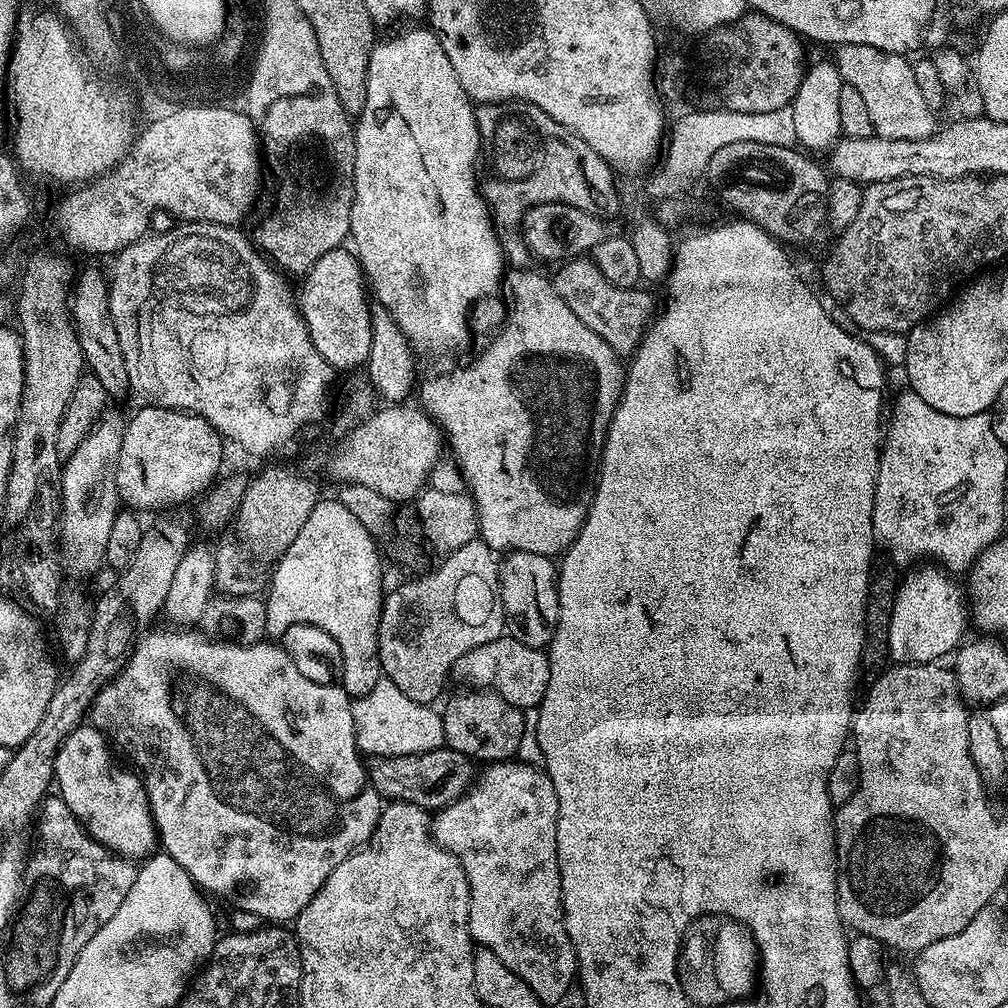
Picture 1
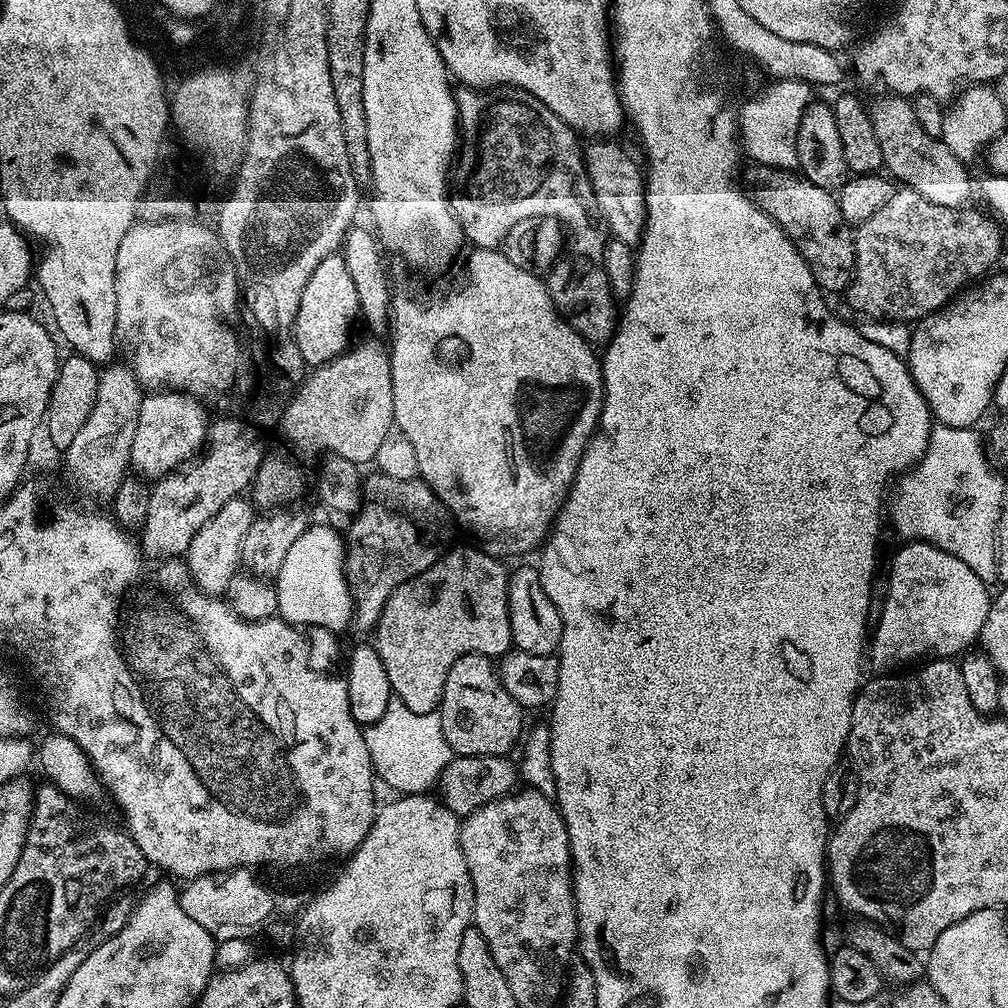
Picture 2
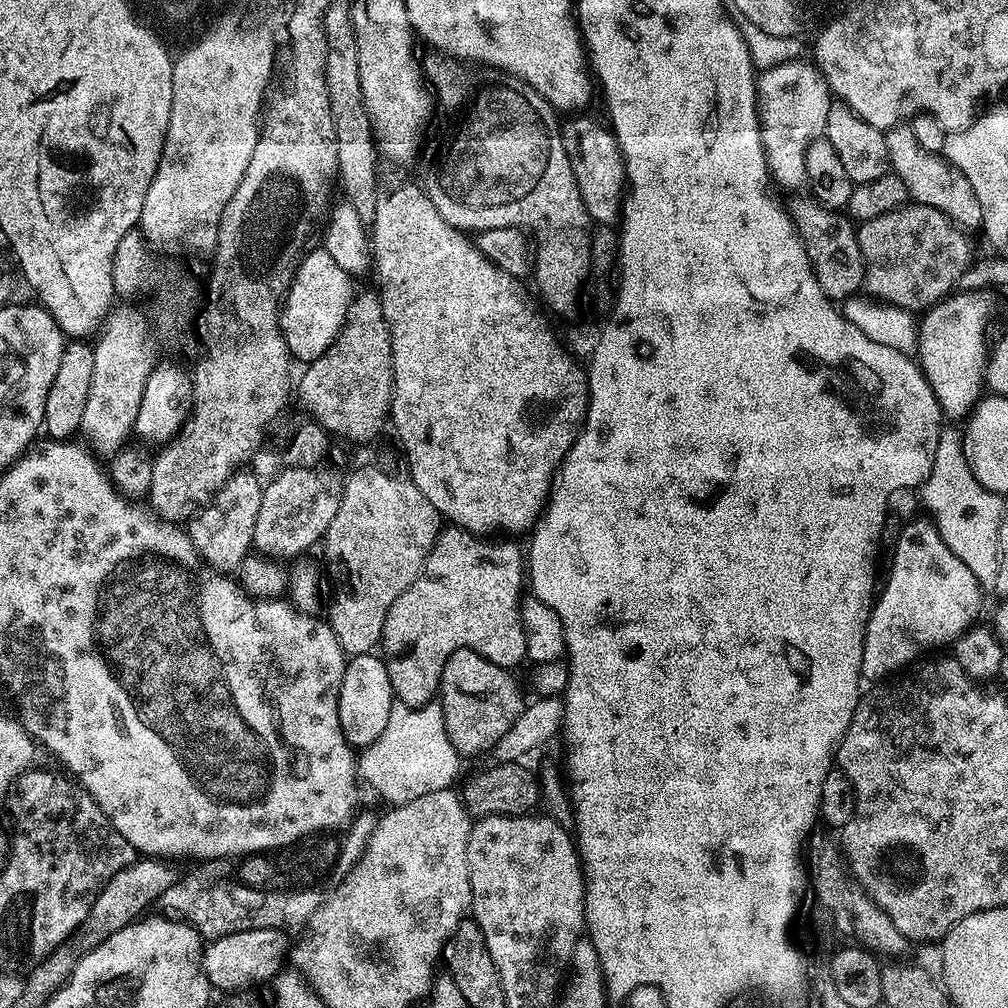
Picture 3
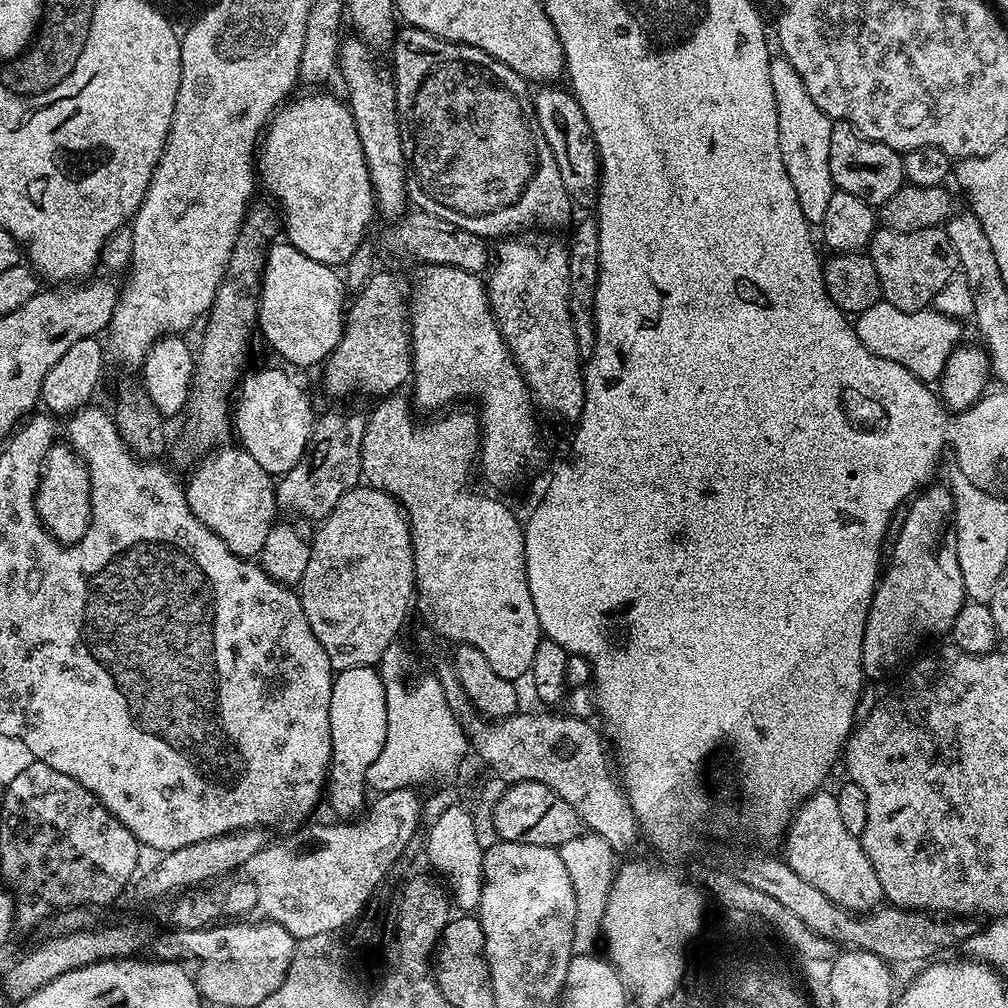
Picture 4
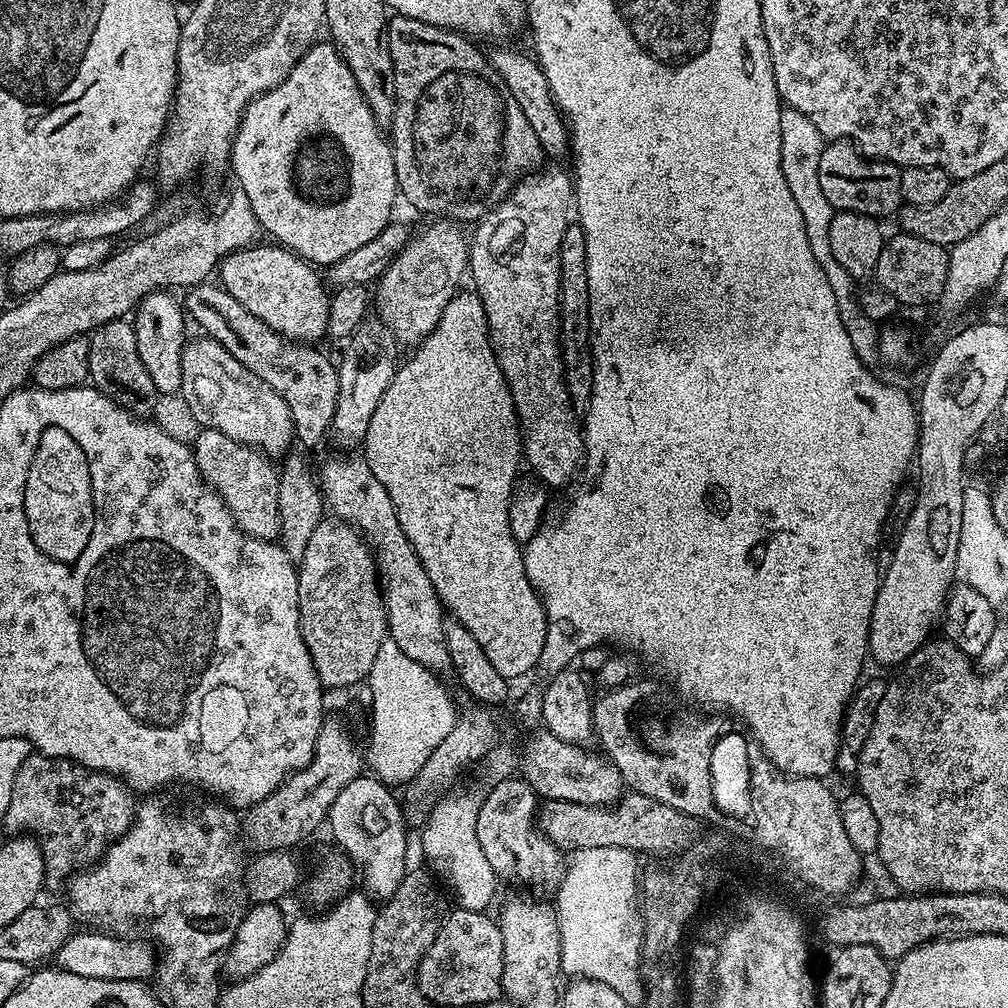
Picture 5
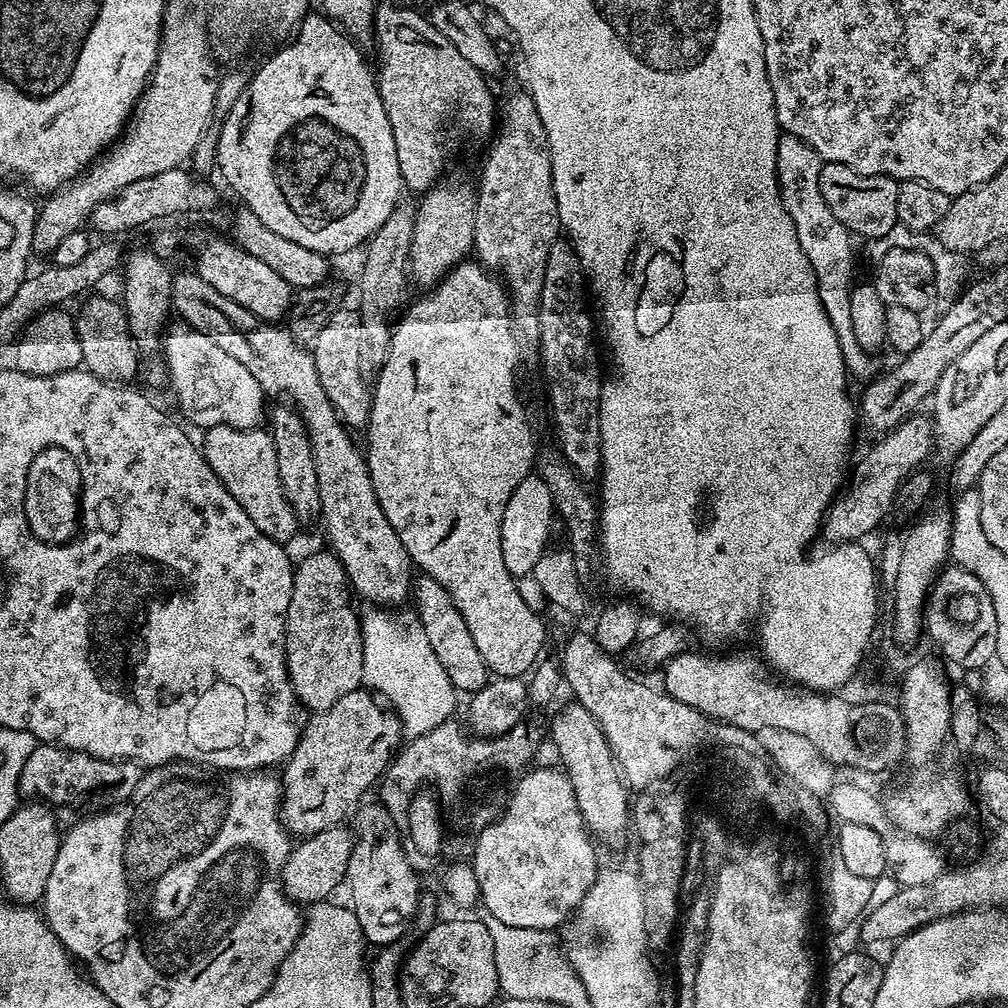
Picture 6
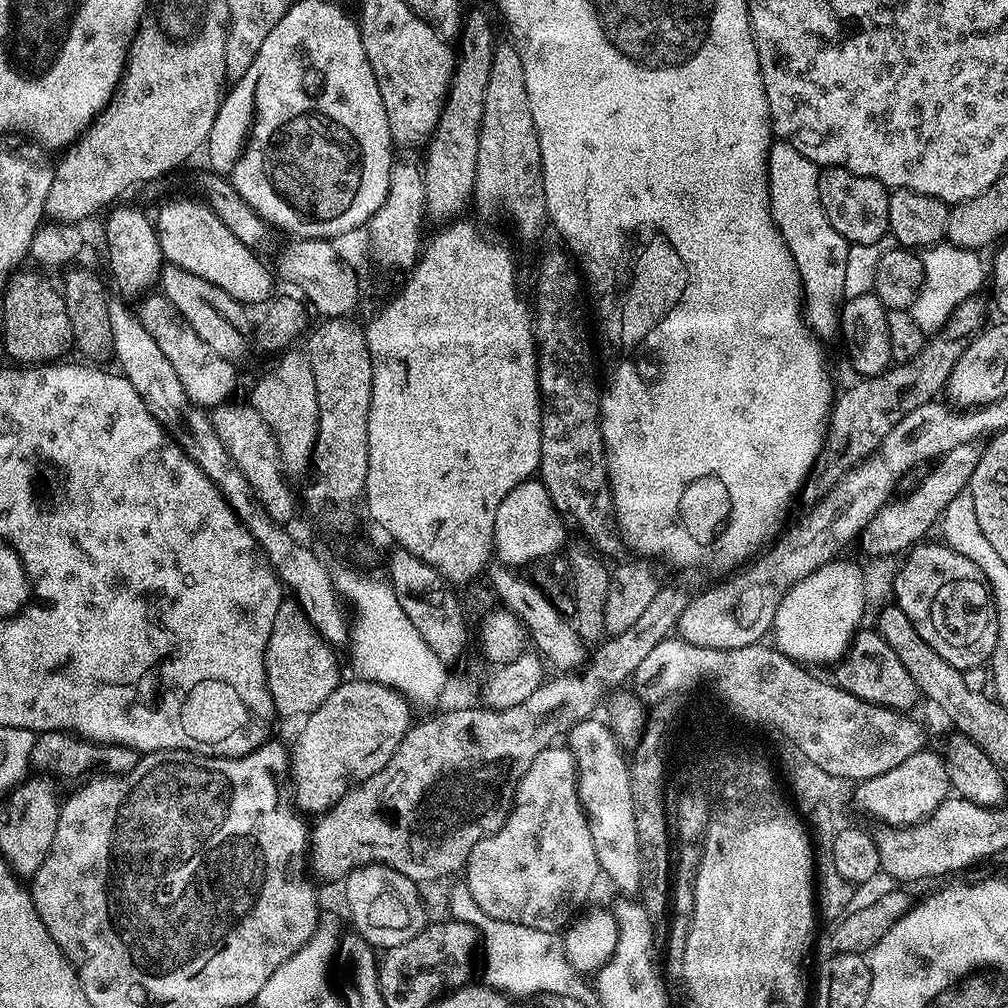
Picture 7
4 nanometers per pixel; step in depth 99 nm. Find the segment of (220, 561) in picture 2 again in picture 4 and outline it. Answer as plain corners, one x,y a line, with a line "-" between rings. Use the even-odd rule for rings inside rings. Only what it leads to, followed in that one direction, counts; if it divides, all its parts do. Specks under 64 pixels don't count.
221,446
209,452
195,465
196,473
186,480
188,505
194,518
214,530
234,555
256,558
278,516
276,484
273,476
262,470
246,449
228,447

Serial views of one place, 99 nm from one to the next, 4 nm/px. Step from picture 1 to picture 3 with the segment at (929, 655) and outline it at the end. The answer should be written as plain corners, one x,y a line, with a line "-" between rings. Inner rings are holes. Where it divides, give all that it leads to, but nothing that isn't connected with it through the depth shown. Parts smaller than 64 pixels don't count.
934,519
912,520
908,525
904,524
892,553
892,573
885,584
883,581
875,597
866,626
860,667
861,677
865,681
880,680
891,672
899,673
903,664
910,663
915,656
920,656
931,648
940,648
943,644
955,645
956,639
977,623
976,615
980,612
980,583
974,578
974,574
970,574
970,566
966,566
966,562
962,562
962,558
958,558
958,554
954,554
950,546
946,546

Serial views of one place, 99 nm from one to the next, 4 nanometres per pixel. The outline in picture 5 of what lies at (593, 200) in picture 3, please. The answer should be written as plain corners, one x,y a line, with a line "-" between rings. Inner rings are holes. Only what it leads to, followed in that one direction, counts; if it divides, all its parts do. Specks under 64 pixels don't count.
496,46
493,52
490,52
492,68
500,76
500,84
514,98
514,102
518,102
518,106
522,106
522,114
526,114
526,122
530,122
530,130
534,130
534,134
538,134
538,142
541,149
545,153
548,152
552,158
560,158
560,156
569,151
570,133
568,130
568,121
563,112
556,107
556,103
552,101
550,94
550,86
544,77
544,69
531,55
528,56
524,52
515,52
512,48
504,48
508,46

